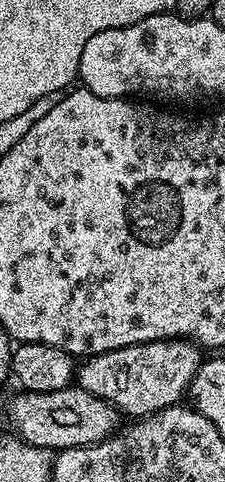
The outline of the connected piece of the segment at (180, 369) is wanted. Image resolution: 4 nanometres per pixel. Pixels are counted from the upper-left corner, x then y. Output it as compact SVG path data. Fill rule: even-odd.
M168 337L165 341L149 341L136 343L128 347L120 347L112 351L97 353L95 357L87 357L77 366L77 388L88 391L100 399L109 401L118 408L119 414L130 416L130 419L149 417L152 413L159 413L170 405L179 404L184 394L189 390L192 379L196 375L199 365L204 360L204 353L195 342L181 337Z

